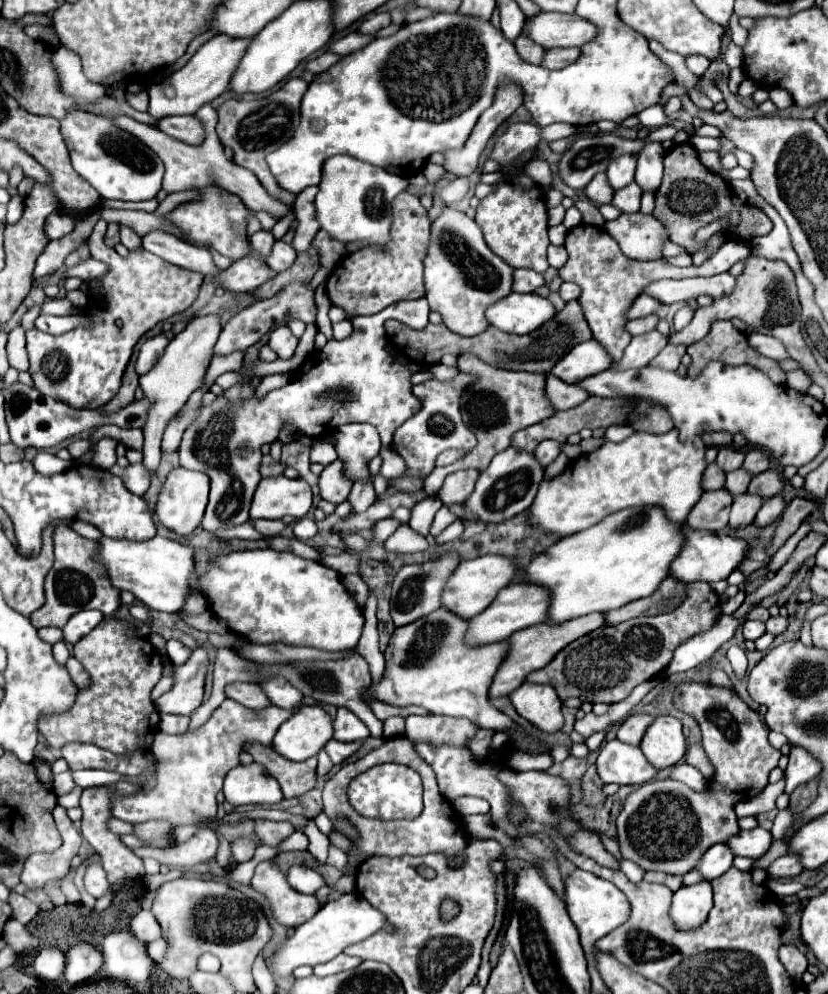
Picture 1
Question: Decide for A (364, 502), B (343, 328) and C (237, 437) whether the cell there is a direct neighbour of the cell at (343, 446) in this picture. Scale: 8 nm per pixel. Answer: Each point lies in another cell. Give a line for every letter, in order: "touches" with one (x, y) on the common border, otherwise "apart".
A: touches (361, 482)
B: apart
C: touches (362, 422)

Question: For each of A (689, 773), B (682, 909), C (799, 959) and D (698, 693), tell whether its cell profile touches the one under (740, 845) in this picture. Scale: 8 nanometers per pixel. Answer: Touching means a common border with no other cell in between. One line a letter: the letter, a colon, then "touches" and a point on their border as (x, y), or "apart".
A: apart
B: apart
C: apart
D: touches (732, 836)

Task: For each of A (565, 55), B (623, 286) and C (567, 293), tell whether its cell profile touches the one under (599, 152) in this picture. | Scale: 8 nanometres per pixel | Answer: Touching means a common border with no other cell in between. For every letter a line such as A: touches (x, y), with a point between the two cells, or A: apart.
A: apart
B: apart
C: apart

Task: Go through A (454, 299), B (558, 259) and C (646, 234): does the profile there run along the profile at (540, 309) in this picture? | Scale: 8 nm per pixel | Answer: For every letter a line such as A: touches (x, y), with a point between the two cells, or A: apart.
A: touches (490, 305)
B: apart
C: apart

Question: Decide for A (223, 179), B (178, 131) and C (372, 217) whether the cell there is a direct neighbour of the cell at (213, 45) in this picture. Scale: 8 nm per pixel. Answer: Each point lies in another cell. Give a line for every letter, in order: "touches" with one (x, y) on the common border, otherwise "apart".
A: touches (200, 107)
B: touches (175, 114)
C: apart

